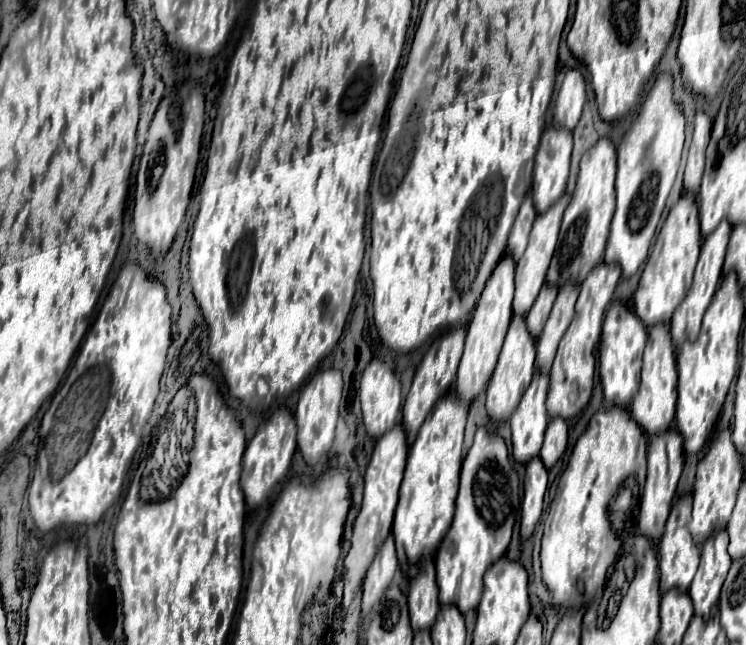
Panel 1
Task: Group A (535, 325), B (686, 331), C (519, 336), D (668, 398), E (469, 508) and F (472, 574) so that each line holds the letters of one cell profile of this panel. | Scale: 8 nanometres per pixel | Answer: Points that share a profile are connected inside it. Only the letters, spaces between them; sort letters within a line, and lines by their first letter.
A
B
C
D
E F

